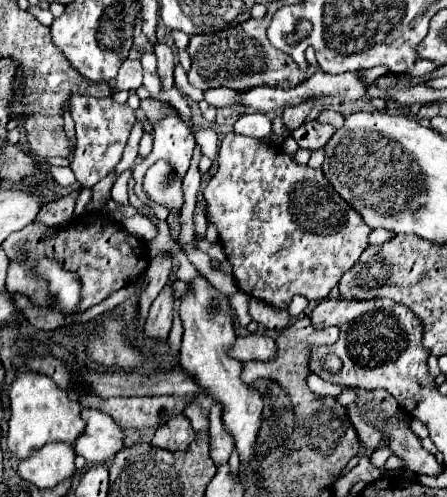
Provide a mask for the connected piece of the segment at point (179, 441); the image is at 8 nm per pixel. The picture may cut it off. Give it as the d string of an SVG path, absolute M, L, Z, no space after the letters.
M184 414L170 416L158 430L152 440L152 446L166 450L186 450L194 438L194 430L190 420Z

